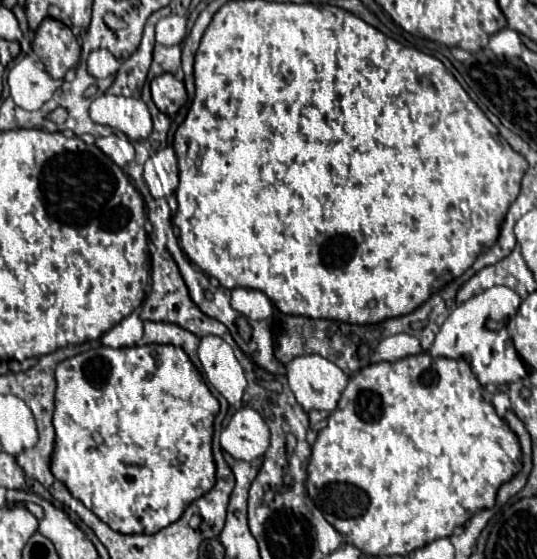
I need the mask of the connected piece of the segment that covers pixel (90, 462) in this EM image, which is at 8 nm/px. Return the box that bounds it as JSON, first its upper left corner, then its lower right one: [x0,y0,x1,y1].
[51,345,219,533]

